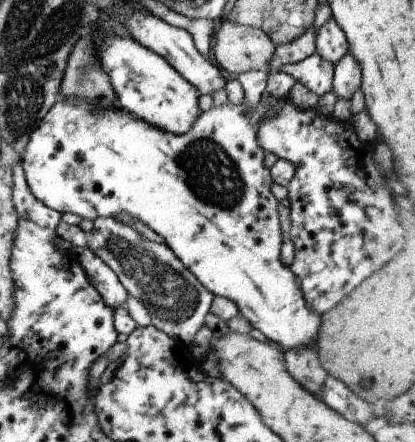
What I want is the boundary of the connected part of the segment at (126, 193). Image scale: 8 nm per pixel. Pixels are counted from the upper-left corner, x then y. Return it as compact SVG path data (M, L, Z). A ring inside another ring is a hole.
M262 96L257 105L253 108L248 108L244 103L237 105L233 103L223 103L220 106L209 107L208 111L201 111L193 125L189 127L189 131L182 135L173 135L169 131L157 129L141 119L133 119L129 113L125 113L123 109L118 109L117 105L111 107L97 107L95 103L87 101L87 99L65 99L65 97L57 97L57 100L51 107L41 123L36 129L20 157L21 170L24 174L24 179L27 188L31 195L48 207L49 209L58 211L60 214L69 212L78 215L81 219L89 219L93 221L96 217L114 217L117 214L127 214L131 217L136 217L141 223L148 225L155 233L158 233L163 239L168 248L175 254L175 257L193 274L212 296L221 296L230 299L235 305L239 313L250 323L252 328L257 329L263 334L263 337L271 344L277 345L281 351L296 350L310 344L315 343L320 326L320 316L317 315L305 303L301 288L298 286L296 277L293 272L281 262L279 259L279 247L281 244L279 230L279 216L277 211L278 201L269 192L272 184L269 176L269 169L263 165L263 149L257 143L257 125L273 115L271 107L277 109L277 105L282 99L272 97L273 103L269 99Z

